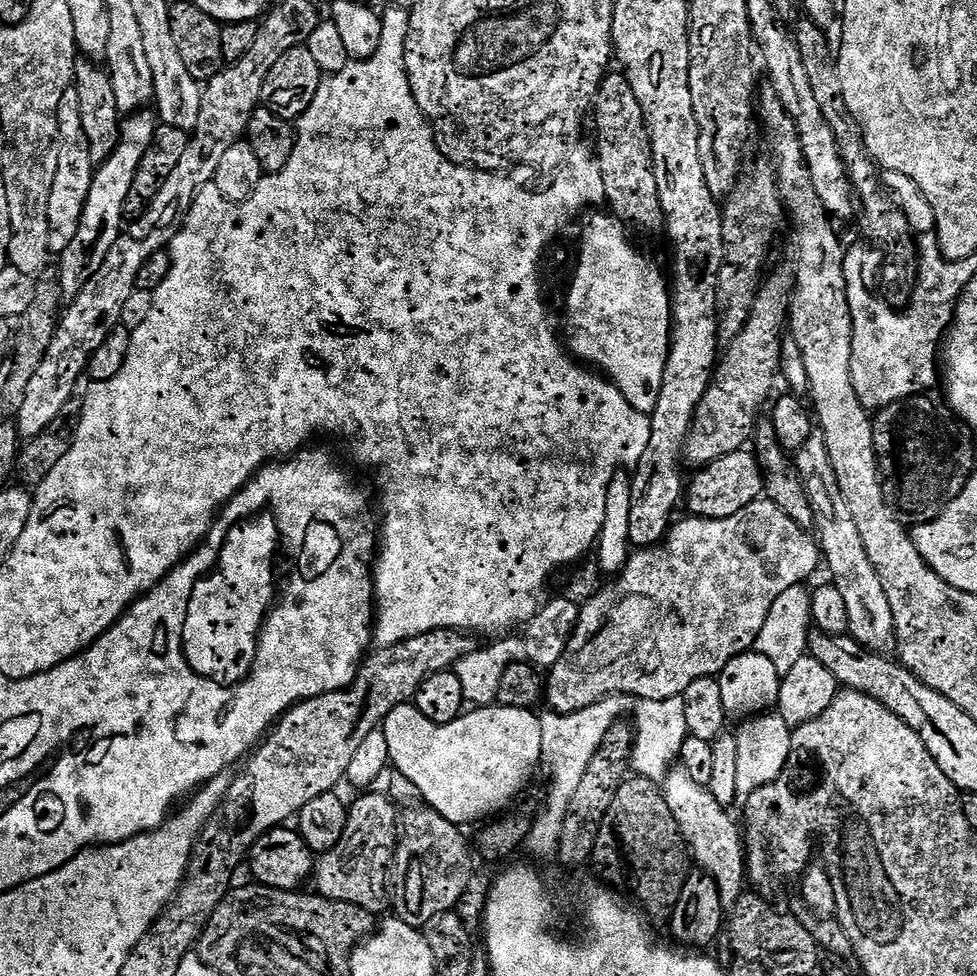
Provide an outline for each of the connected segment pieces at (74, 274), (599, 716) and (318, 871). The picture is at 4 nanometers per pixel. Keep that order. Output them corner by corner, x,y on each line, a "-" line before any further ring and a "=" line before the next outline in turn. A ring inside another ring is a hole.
141,110
129,115
120,125
120,141
114,154
110,154
110,158
95,169
90,194
82,210
82,222
78,222
78,234
74,234
74,242
70,242
67,252
62,256
63,287
68,287
72,294
79,293
93,276
100,273
106,262
106,254
114,250
114,242
118,242
126,224
124,207
130,194
130,186
134,186
134,174
138,174
138,166
142,166
142,158
157,127
157,117
151,111
=
607,696
605,700
599,700
598,703
577,712
565,714
546,710
539,715
542,726
541,765
550,774
552,782
548,786
544,806
525,833
524,848
532,855
554,858
559,853
570,799
574,798
575,791
582,782
585,766
590,762
593,752
600,749
608,731
621,719
620,704
622,704
621,697
=
368,790
357,796
348,809
342,838
315,861
315,891
328,900
350,902
379,914
384,908
384,848
394,847
396,840
398,844
397,833
392,833
398,828
398,808
396,812
389,797
382,793

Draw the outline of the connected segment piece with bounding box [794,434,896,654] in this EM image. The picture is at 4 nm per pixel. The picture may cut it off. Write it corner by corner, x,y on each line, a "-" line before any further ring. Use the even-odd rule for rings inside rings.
813,434
794,453
794,468
800,473
800,481
804,484
812,507
814,532
818,537
823,563
826,568
828,564
828,572
832,575
829,576
830,582
838,590
838,594
846,598
847,635
851,636
861,648
867,648
870,652
895,653
894,614
890,614
890,602
886,602
886,590
882,590
882,582
866,554
866,546
862,546
862,534
858,534
858,526
854,526
854,518
850,518
850,506
846,506
846,498
842,498
842,490
838,486
834,466
830,466
830,454
826,450
823,436

